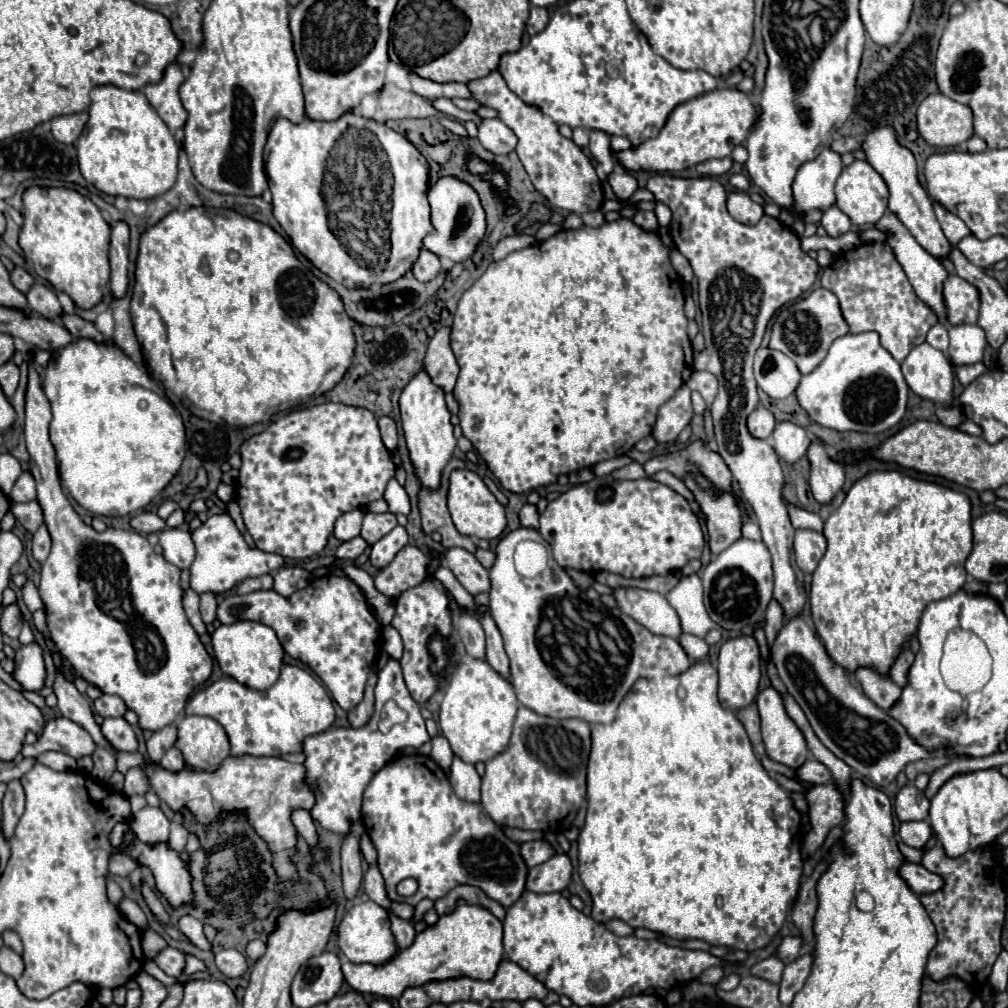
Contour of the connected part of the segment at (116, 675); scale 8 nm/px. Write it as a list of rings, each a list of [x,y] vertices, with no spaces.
[[[28,352],[28,390],[25,400],[24,436],[30,454],[30,472],[36,480],[36,500],[42,506],[44,524],[52,536],[52,552],[42,564],[38,586],[50,636],[78,676],[100,688],[104,694],[120,696],[126,706],[138,714],[140,728],[156,732],[176,722],[188,696],[212,674],[212,659],[186,618],[184,590],[180,588],[180,568],[156,554],[142,534],[116,528],[96,532],[74,512],[58,478],[54,446],[48,438],[48,424],[52,420],[50,402],[42,392],[38,372],[32,368],[32,352]]]

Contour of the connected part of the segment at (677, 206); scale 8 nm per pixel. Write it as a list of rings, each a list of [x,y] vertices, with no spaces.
[[[654,174],[646,186],[656,200],[664,202],[672,210],[672,222],[668,232],[672,236],[674,246],[688,258],[694,276],[698,278],[698,296],[700,296],[700,310],[702,310],[702,334],[706,338],[706,346],[702,352],[694,354],[694,370],[708,370],[712,372],[718,382],[720,390],[716,400],[712,402],[712,418],[716,430],[718,452],[728,464],[730,472],[734,474],[736,482],[740,484],[742,498],[750,504],[756,522],[762,530],[762,542],[768,546],[772,554],[774,566],[774,600],[784,610],[784,620],[792,620],[802,614],[806,604],[806,590],[804,590],[804,572],[794,562],[794,526],[788,516],[788,508],[782,502],[782,488],[784,488],[784,474],[778,454],[774,452],[772,444],[766,440],[758,440],[750,436],[746,428],[748,414],[758,406],[758,392],[756,380],[752,374],[752,358],[764,338],[766,326],[774,312],[790,300],[798,300],[804,292],[808,292],[816,280],[816,272],[820,270],[818,262],[810,258],[800,248],[800,238],[788,226],[780,224],[776,218],[762,216],[762,220],[754,226],[742,224],[734,220],[726,210],[726,190],[714,178],[676,178],[666,174]]]

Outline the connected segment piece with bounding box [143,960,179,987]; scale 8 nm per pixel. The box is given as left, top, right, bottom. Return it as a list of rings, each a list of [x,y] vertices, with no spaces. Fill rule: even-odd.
[[[147,960],[144,963],[143,970],[155,977],[160,982],[162,982],[166,987],[167,985],[179,983],[179,981],[176,978],[166,975],[154,962],[154,960]]]

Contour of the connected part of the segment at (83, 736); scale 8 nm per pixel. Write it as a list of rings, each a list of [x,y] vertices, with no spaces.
[[[64,716],[50,720],[36,740],[36,744],[24,744],[22,747],[22,756],[40,756],[48,750],[58,750],[64,752],[72,758],[82,758],[82,756],[92,756],[96,744],[90,738],[90,734],[68,720]]]

